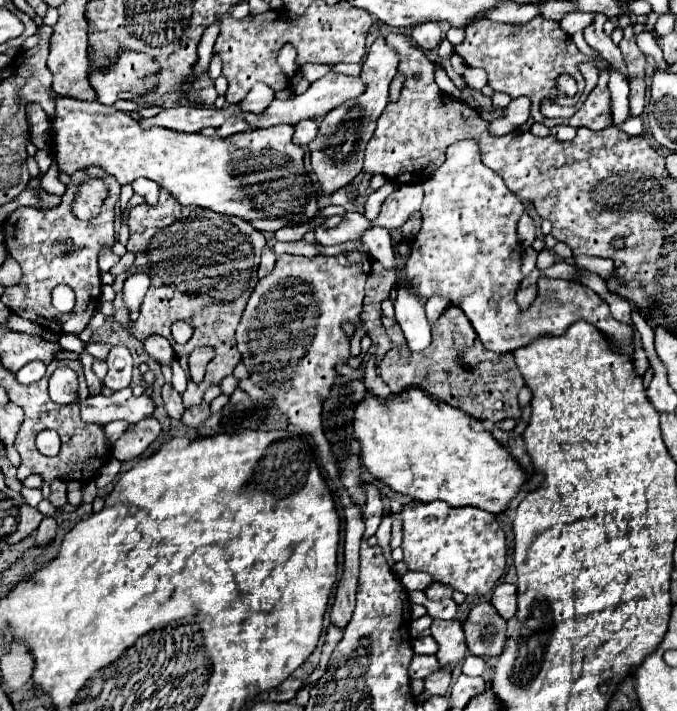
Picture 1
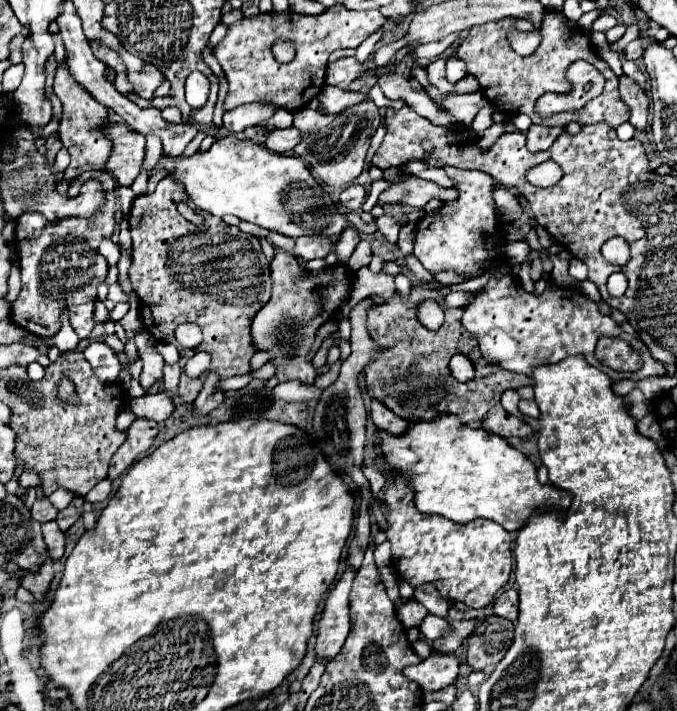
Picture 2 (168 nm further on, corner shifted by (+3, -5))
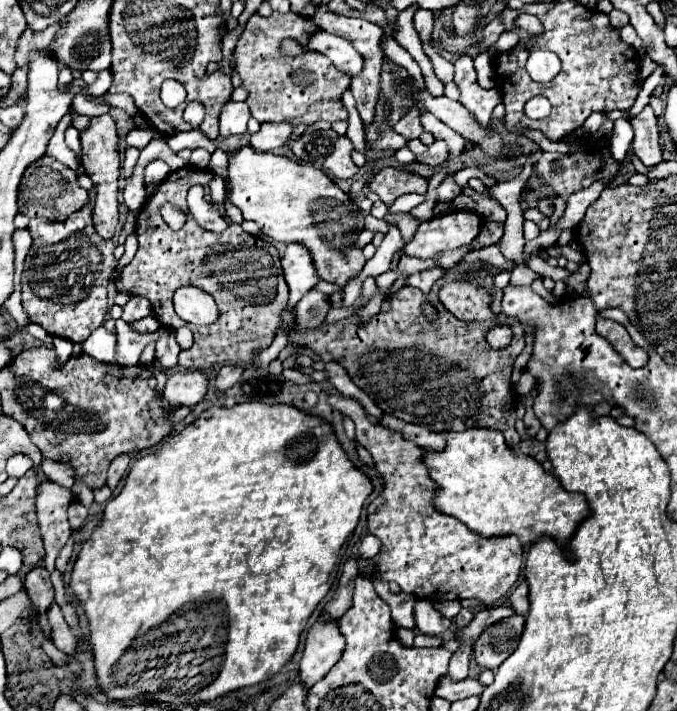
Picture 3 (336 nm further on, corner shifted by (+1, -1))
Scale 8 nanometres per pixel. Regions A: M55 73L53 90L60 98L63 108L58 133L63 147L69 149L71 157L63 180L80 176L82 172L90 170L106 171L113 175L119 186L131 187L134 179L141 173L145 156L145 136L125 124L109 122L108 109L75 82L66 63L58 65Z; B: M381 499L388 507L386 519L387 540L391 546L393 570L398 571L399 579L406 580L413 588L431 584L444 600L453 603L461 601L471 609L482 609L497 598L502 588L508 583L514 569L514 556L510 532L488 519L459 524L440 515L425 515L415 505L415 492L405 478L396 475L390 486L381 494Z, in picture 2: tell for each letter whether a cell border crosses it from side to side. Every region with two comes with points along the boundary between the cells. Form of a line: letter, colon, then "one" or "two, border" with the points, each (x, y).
A: two, border (108, 121), (105, 124), (105, 132), (112, 146), (104, 163), (106, 170)
B: one

